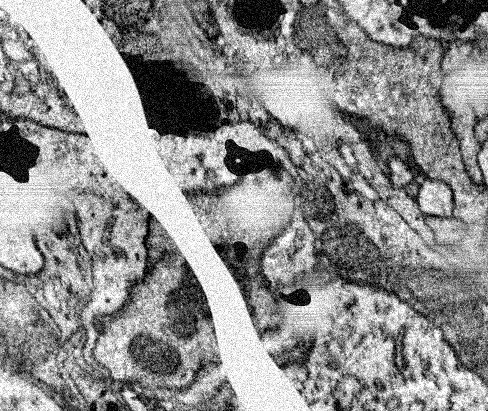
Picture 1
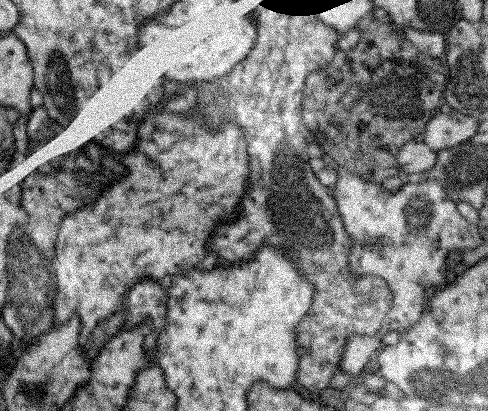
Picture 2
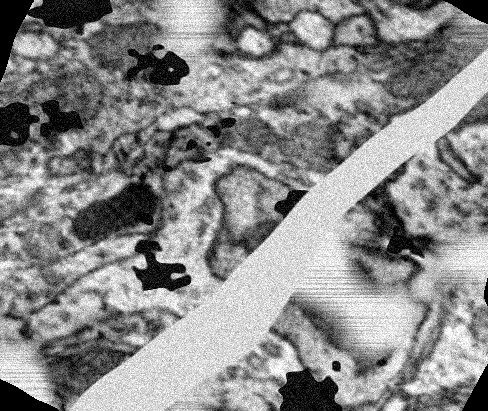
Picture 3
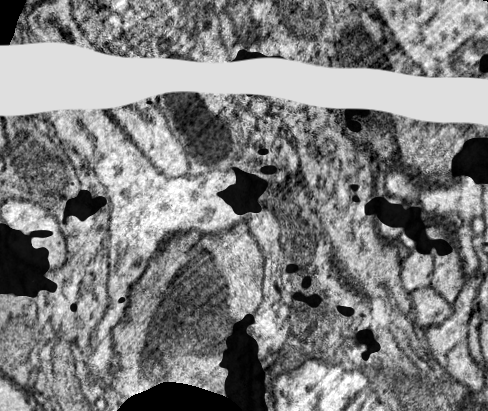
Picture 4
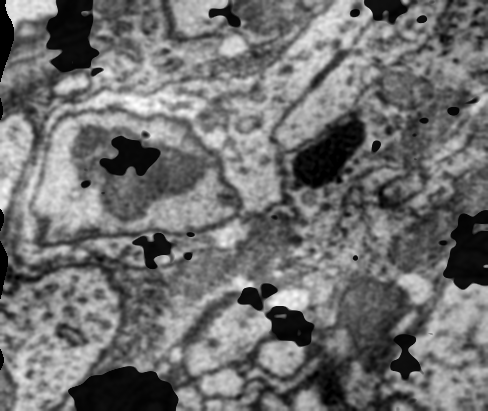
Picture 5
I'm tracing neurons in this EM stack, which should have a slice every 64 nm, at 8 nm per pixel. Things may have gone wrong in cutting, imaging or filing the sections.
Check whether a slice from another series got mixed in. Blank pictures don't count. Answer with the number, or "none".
2

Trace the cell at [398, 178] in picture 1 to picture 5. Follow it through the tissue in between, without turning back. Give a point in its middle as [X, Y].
[282, 358]

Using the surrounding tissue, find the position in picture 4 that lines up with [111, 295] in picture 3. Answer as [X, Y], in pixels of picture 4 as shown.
[108, 153]

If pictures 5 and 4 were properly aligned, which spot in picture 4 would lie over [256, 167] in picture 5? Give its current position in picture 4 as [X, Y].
[208, 206]

